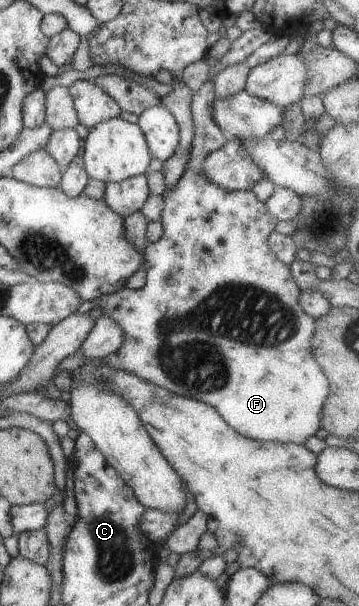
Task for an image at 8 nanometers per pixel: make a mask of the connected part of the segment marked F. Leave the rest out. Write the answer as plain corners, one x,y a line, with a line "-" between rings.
258,26
253,30
244,32
238,40
231,42
230,51
221,60
218,60
219,62
214,68
211,68
210,79
193,94
191,108
194,120
194,140
189,154
190,160
186,165
184,175
175,188
173,190
167,189
165,194
162,195
165,206
159,222
162,224
163,234
156,243
149,243
143,252
145,264
142,269
146,271
146,284
140,290
124,288
115,294
105,295
96,304
96,306
104,310
105,317
112,318
112,320
119,324
125,337
120,350
116,351
115,354
110,354
110,357
100,360
99,363
101,365
106,363
109,366
123,369
173,394
212,405
218,410
218,414
224,418
226,424
232,426
238,434
252,438
252,440
304,445
306,440
310,436
315,435
321,426
321,410
324,402
326,402
326,398
328,398
328,394
330,394
330,385
328,378
322,372
322,368
316,362
316,358
312,356
311,338
315,331
315,320
312,316
306,314
302,306
300,306
300,290
298,284
292,278
292,272
290,272
291,266
280,262
272,254
267,244
267,239
274,231
278,220
274,219
267,212
265,204
260,202
251,191
223,190
221,187
215,186
210,180
207,180
200,172
201,163
206,159
206,156
224,147
229,138
213,120
212,106
215,102
215,93
211,80
224,68
244,62
254,50
257,50
272,38
272,35

